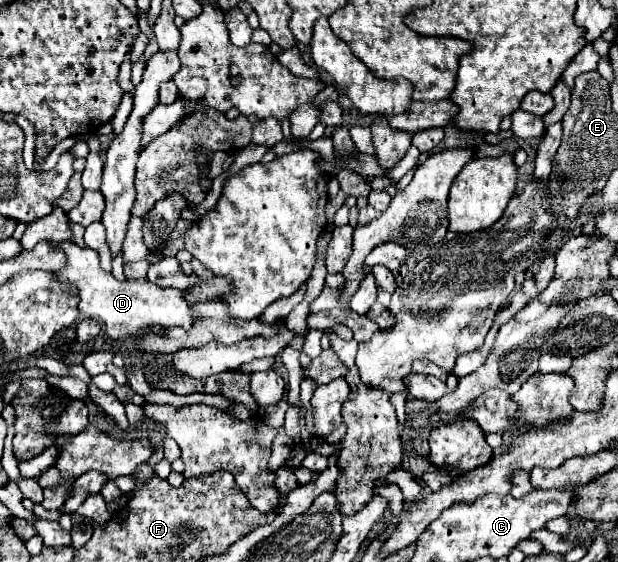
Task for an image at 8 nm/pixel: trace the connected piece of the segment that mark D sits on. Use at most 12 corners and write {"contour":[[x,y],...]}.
{"contour":[[53,242],[67,264],[55,280],[79,296],[109,338],[189,328],[183,292],[119,282],[99,254]]}

